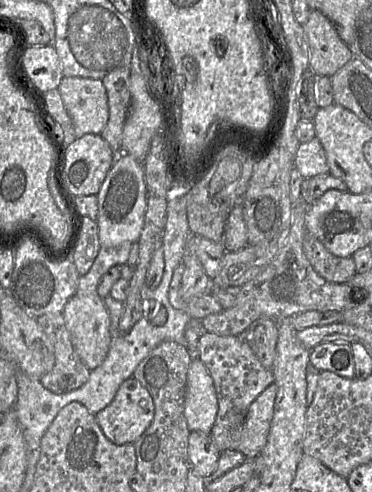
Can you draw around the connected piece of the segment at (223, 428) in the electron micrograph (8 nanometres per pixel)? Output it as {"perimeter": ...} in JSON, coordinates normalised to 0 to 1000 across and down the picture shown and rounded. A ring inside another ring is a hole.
{"perimeter":[[[548,675],[532,695],[535,730],[565,758],[586,813],[586,835],[565,882],[599,919],[642,888],[669,825],[688,807],[737,778],[728,750],[704,744],[677,709],[640,683],[597,683]]]}

